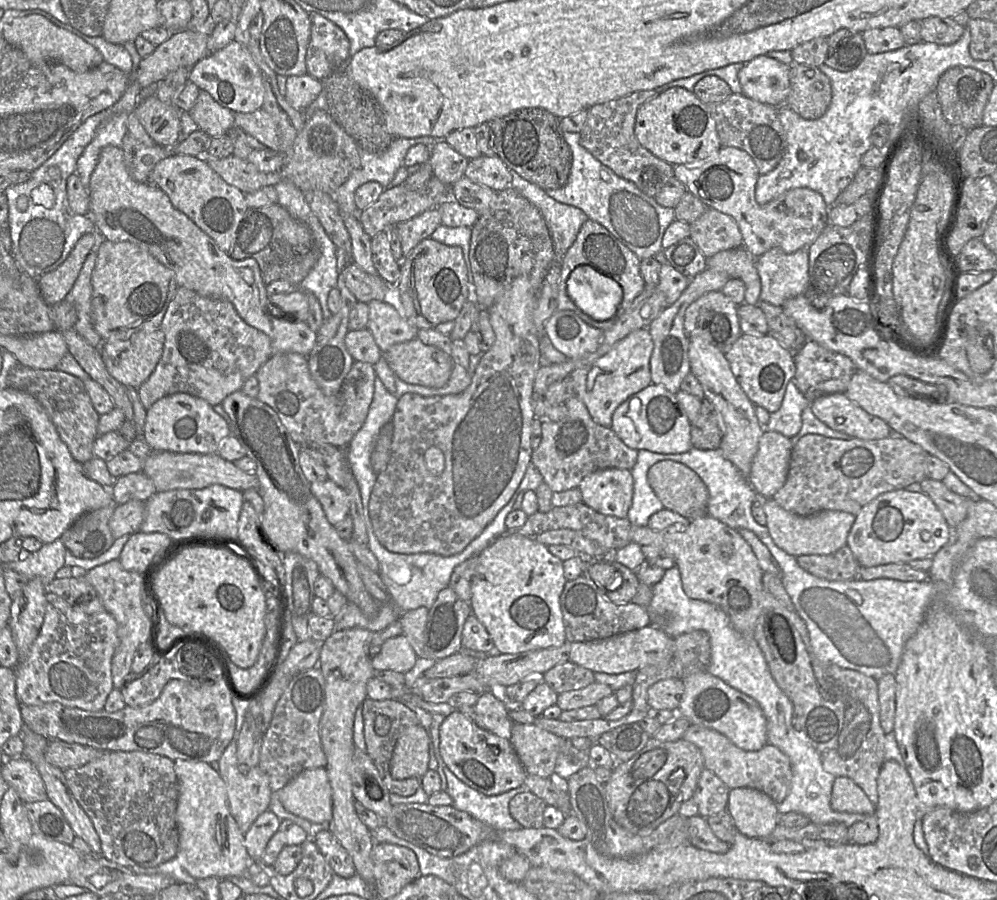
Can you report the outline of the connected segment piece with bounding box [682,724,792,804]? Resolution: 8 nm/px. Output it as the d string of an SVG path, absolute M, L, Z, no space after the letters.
M692 724L682 738L699 748L704 767L712 771L729 789L752 788L765 793L776 804L786 798L792 781L792 766L788 756L777 747L767 744L758 751L744 751L718 731Z

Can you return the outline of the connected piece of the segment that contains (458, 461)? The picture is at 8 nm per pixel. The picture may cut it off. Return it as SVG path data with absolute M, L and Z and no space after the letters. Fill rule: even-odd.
M525 276L515 278L503 295L490 306L487 311L490 324L495 333L495 342L491 348L482 353L482 356L472 371L470 385L460 394L444 396L421 396L415 393L406 393L398 398L395 411L391 418L393 426L391 453L387 467L377 474L369 499L369 516L374 533L387 550L401 554L414 554L429 552L443 556L451 556L462 552L468 544L475 539L485 527L495 518L498 512L511 500L521 483L526 469L531 462L531 425L536 417L533 410L533 384L535 375L542 365L542 355L540 352L539 333L533 323L535 290L529 279ZM430 447L439 448L445 458L445 468L440 475L431 474L424 461L424 453Z

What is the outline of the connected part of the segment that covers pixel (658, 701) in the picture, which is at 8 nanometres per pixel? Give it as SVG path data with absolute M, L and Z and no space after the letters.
M669 678L660 680L649 688L647 702L651 709L667 709L678 712L684 692L683 679Z

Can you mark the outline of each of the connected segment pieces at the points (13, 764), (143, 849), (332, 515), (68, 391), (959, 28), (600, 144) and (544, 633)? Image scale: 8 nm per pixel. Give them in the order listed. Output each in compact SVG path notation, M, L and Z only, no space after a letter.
M13 758L2 766L2 778L13 788L24 804L48 800L44 781L36 767L26 758Z
M111 751L63 773L100 838L101 856L105 859L127 868L153 868L176 857L179 785L173 760L152 753Z
M330 479L310 484L312 494L322 506L330 524L335 526L350 512L350 503L346 490Z
M16 363L9 373L8 387L24 391L40 402L77 462L83 464L94 457L93 444L98 436L100 415L80 378L57 369L36 369Z
M932 16L921 22L922 42L950 45L959 40L966 27L956 23L952 17Z
M655 89L640 90L621 98L596 104L587 110L586 122L580 131L582 147L619 177L633 182L639 190L653 198L673 176L673 165L659 159L644 148L635 136L634 127L640 106L658 94Z
M511 531L477 556L471 579L472 613L490 634L497 653L558 647L566 641L560 596L567 579L563 561L534 537Z

